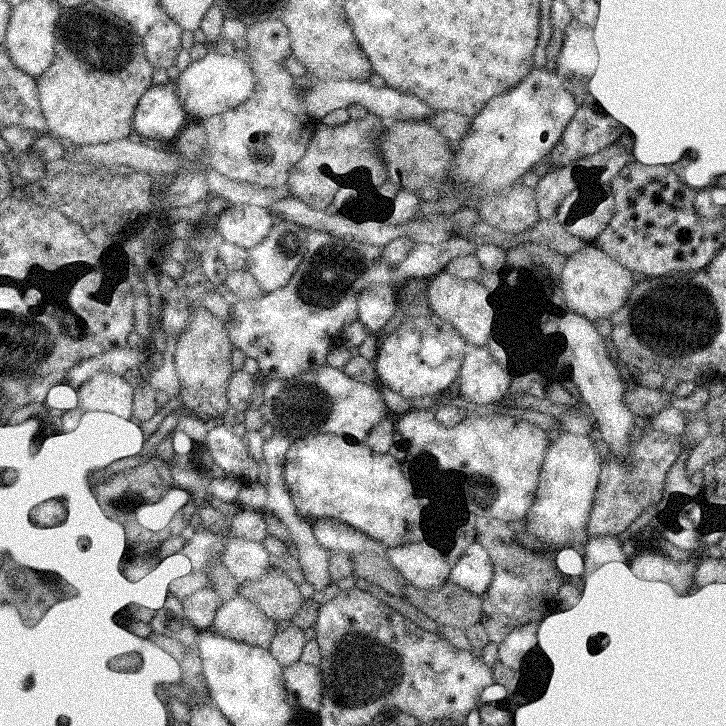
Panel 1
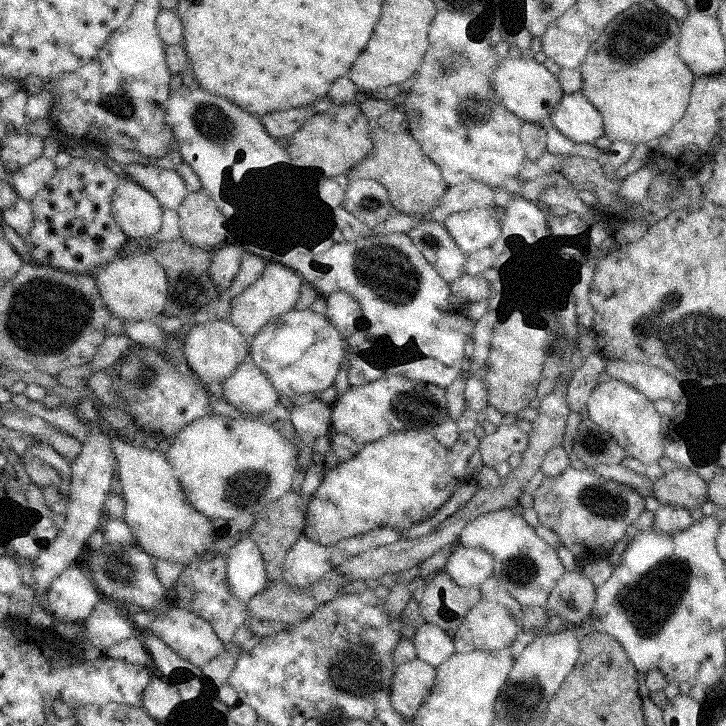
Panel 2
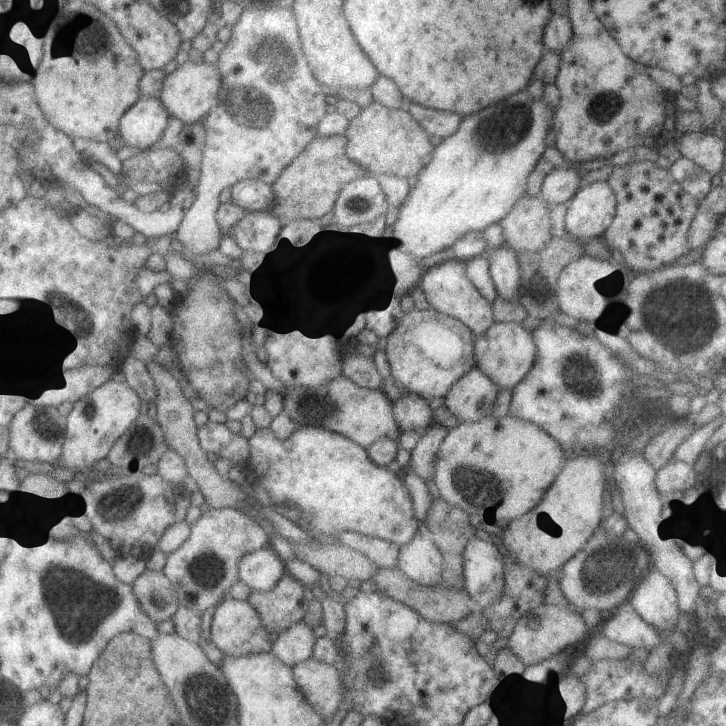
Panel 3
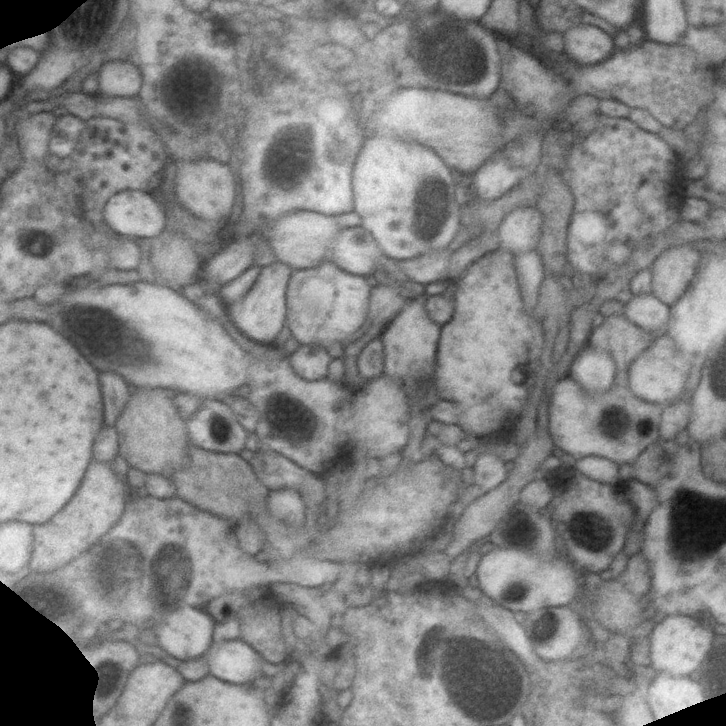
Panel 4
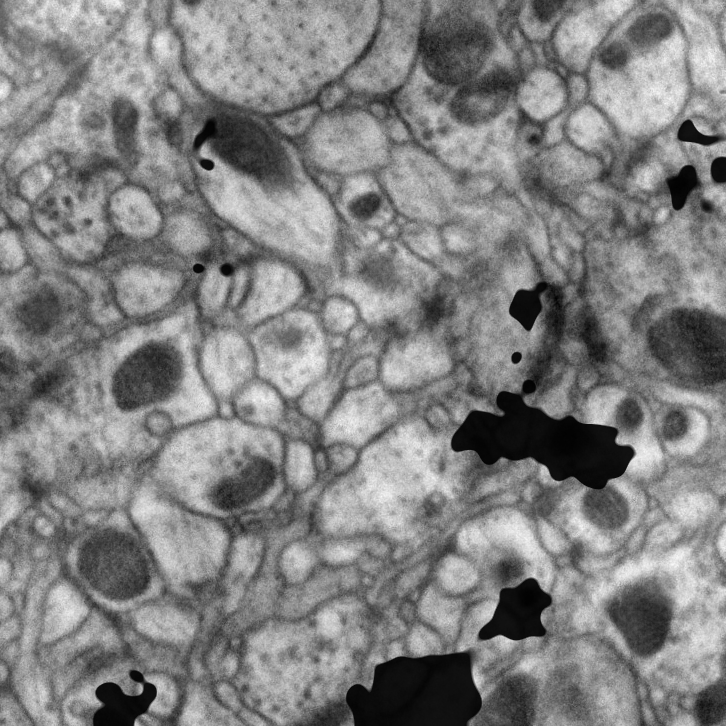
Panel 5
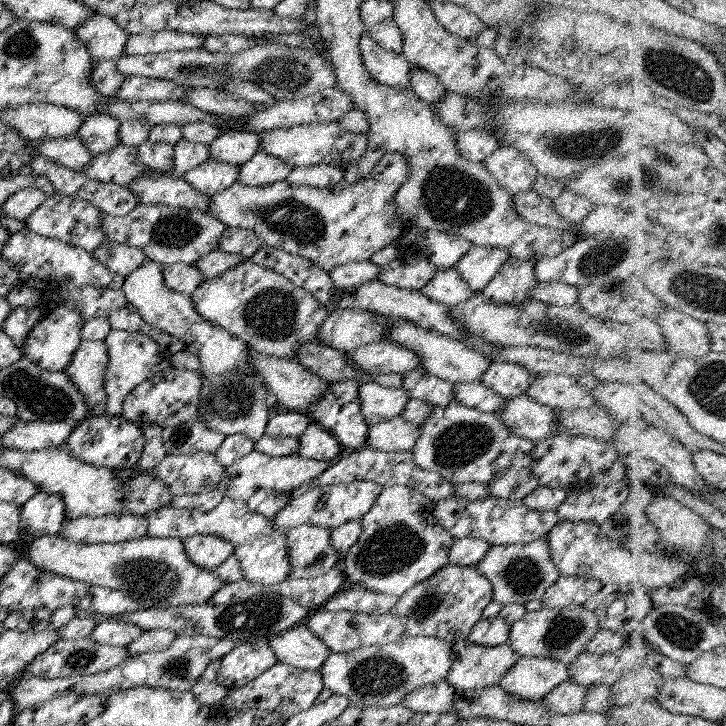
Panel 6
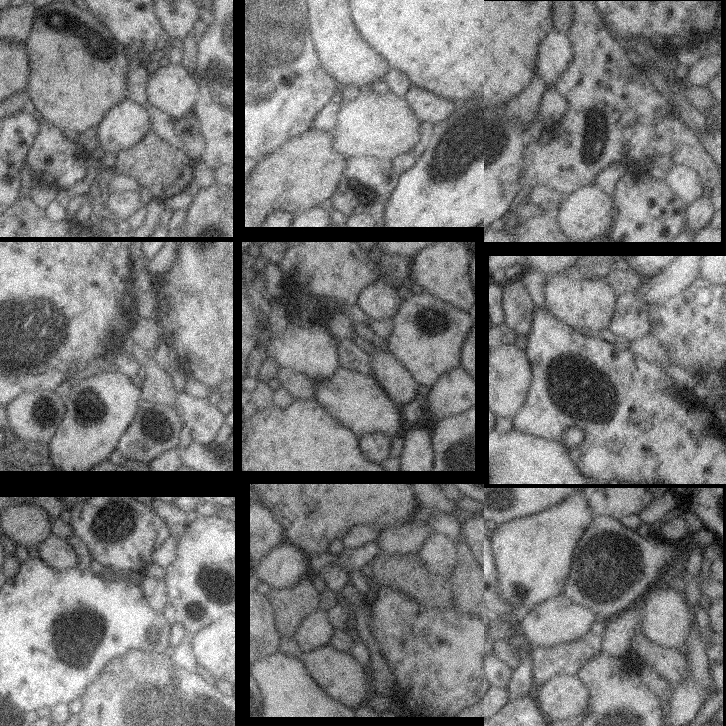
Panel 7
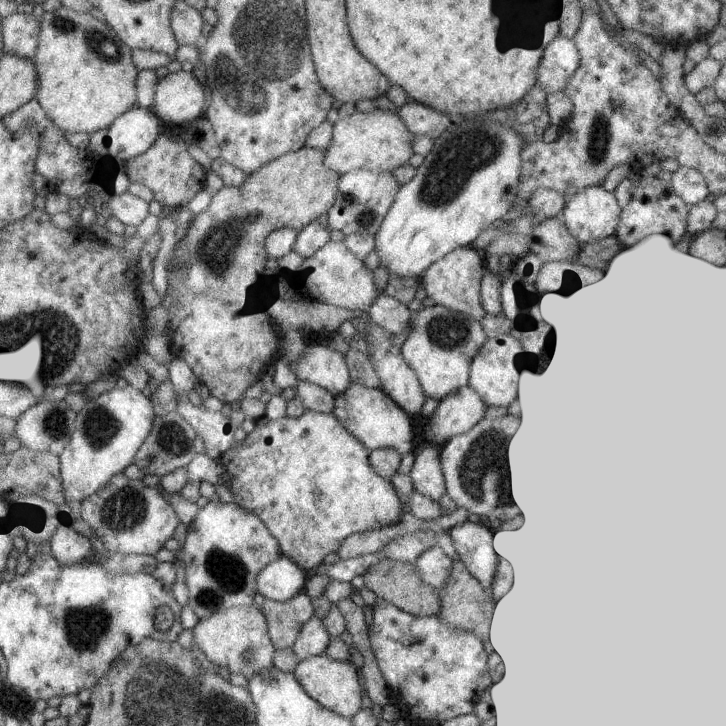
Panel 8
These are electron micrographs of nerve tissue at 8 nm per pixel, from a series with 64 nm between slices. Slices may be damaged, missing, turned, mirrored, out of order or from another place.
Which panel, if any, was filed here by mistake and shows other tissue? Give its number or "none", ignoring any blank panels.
6

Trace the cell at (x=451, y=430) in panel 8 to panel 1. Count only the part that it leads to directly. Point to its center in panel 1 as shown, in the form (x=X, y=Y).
(x=481, y=381)

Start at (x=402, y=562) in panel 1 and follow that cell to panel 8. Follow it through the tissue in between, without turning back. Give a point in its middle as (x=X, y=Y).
(x=434, y=566)

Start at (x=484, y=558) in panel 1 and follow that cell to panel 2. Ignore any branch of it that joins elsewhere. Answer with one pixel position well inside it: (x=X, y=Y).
(x=246, y=576)

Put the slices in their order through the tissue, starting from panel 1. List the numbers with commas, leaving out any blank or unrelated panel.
1, 2, 3, 4, 5, 7, 8

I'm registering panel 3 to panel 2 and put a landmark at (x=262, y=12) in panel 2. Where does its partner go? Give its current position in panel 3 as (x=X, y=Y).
(x=463, y=12)

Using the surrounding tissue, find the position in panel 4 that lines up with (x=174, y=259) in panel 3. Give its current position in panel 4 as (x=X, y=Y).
(x=342, y=578)

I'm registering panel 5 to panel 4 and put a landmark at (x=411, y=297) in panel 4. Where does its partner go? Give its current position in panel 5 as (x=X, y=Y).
(x=320, y=433)

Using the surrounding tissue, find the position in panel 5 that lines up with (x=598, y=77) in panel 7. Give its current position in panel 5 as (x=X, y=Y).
(x=122, y=77)

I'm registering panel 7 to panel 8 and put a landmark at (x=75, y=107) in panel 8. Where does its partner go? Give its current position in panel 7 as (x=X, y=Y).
(x=65, y=102)

